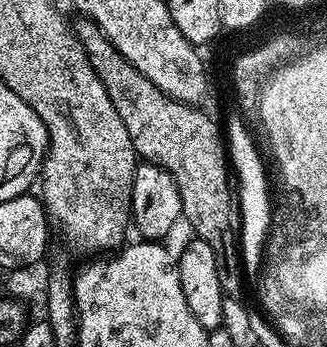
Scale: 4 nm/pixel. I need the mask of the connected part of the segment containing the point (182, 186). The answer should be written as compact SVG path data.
M81 17L79 19L80 23L77 21L75 23L74 29L76 31L76 35L78 36L78 40L82 44L82 48L86 48L86 56L90 60L90 64L94 68L94 72L98 72L98 80L102 80L102 84L106 88L106 96L110 96L110 104L114 104L115 110L118 112L118 116L122 116L122 124L126 124L126 132L130 132L130 140L134 144L134 148L136 149L137 155L143 161L146 162L155 162L157 166L161 166L162 168L166 168L170 172L170 176L174 176L174 180L178 184L178 196L182 196L182 218L186 223L189 222L192 225L192 234L197 238L201 238L202 240L206 240L206 244L210 244L210 248L214 248L214 256L218 260L218 280L222 280L222 288L224 289L225 295L228 296L236 296L241 292L240 290L240 274L242 275L242 263L241 263L241 246L239 241L234 240L234 234L232 238L232 220L234 224L234 190L231 186L228 187L228 174L230 175L230 159L228 154L226 153L226 142L222 137L221 127L218 125L216 127L216 122L211 118L208 114L203 114L202 109L193 108L191 105L182 102L176 102L170 96L166 94L164 91L160 91L154 84L150 82L134 66L134 64L130 63L126 60L125 56L122 56L120 52L118 52L117 48L106 38L106 36L102 32L102 28L98 26L96 22L93 22L88 17Z

